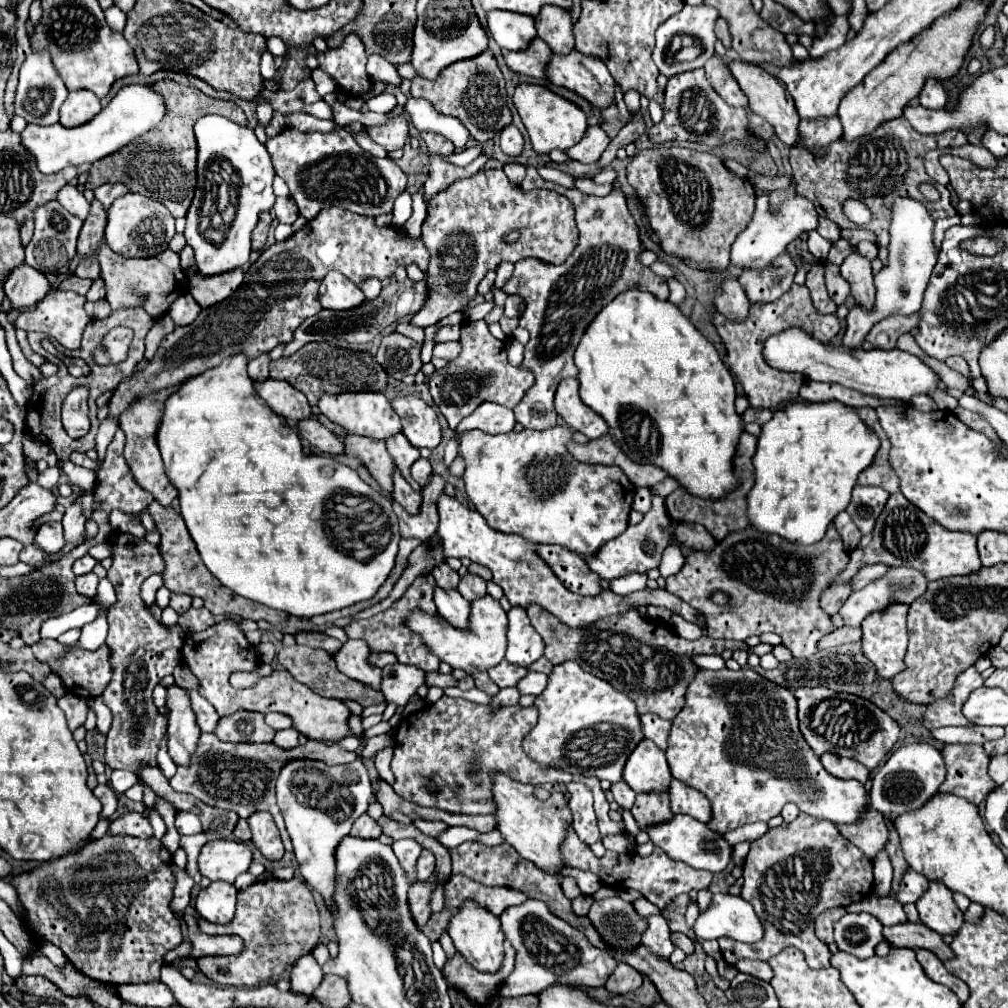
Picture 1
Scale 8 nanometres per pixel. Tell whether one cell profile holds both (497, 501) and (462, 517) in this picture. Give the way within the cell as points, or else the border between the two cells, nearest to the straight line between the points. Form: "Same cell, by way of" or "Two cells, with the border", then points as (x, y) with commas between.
Two cells, with the border (471, 506), (496, 531), (501, 531), (503, 534), (519, 535), (537, 544)

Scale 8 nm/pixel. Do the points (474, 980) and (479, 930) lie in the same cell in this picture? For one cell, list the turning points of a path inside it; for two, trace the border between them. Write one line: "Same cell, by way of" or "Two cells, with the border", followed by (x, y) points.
Two cells, with the border (457, 954), (462, 955), (466, 963), (474, 967), (476, 971), (498, 974), (504, 962), (505, 947), (503, 944), (505, 944), (505, 940)

